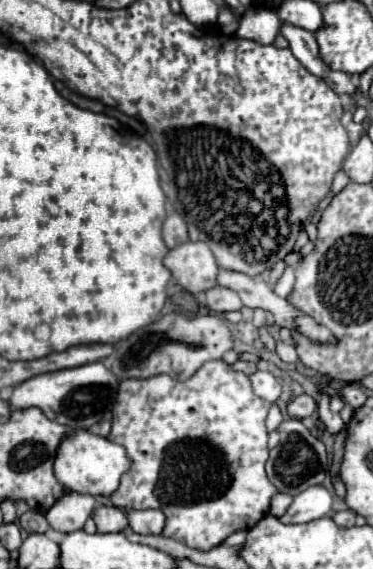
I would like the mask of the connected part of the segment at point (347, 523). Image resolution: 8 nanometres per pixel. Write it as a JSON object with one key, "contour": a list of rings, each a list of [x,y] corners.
{"contour":[[[347,509],[347,511],[337,511],[337,513],[333,515],[333,521],[339,523],[341,527],[351,527],[351,525],[355,523],[355,513],[353,513],[351,509]]]}

